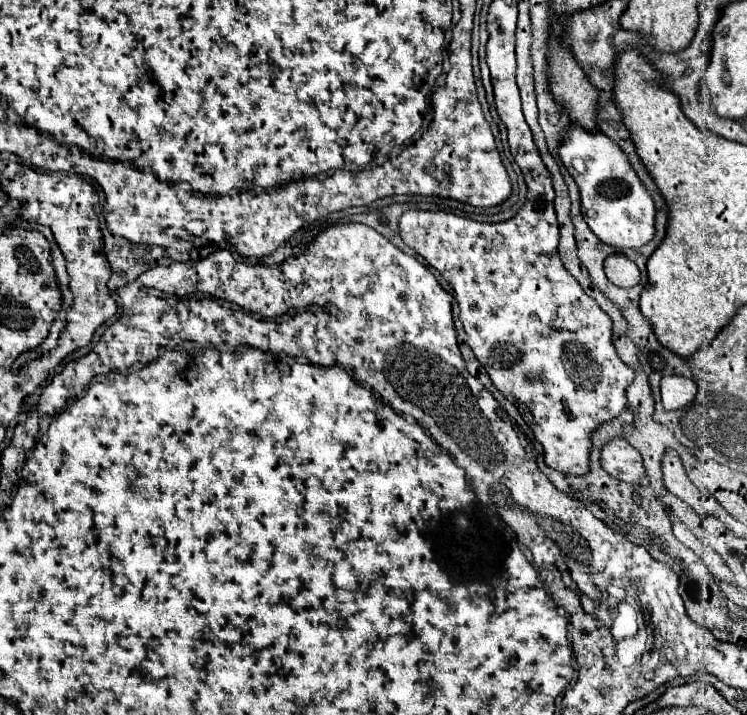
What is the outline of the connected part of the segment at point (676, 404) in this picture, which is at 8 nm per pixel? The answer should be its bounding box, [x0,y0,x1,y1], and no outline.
[661,377,697,409]

